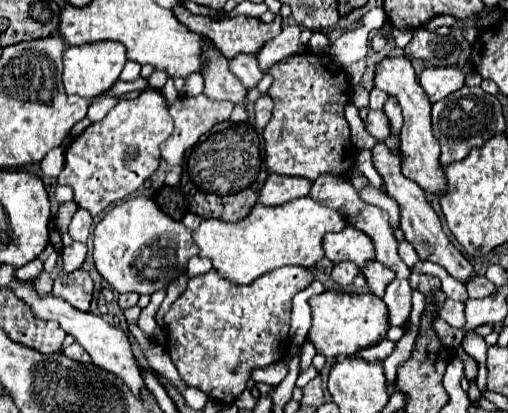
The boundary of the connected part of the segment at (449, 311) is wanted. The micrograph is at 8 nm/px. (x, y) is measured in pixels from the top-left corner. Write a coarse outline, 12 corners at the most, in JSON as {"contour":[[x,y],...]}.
{"contour":[[444,303],[440,315],[452,327],[462,327],[464,303]]}

